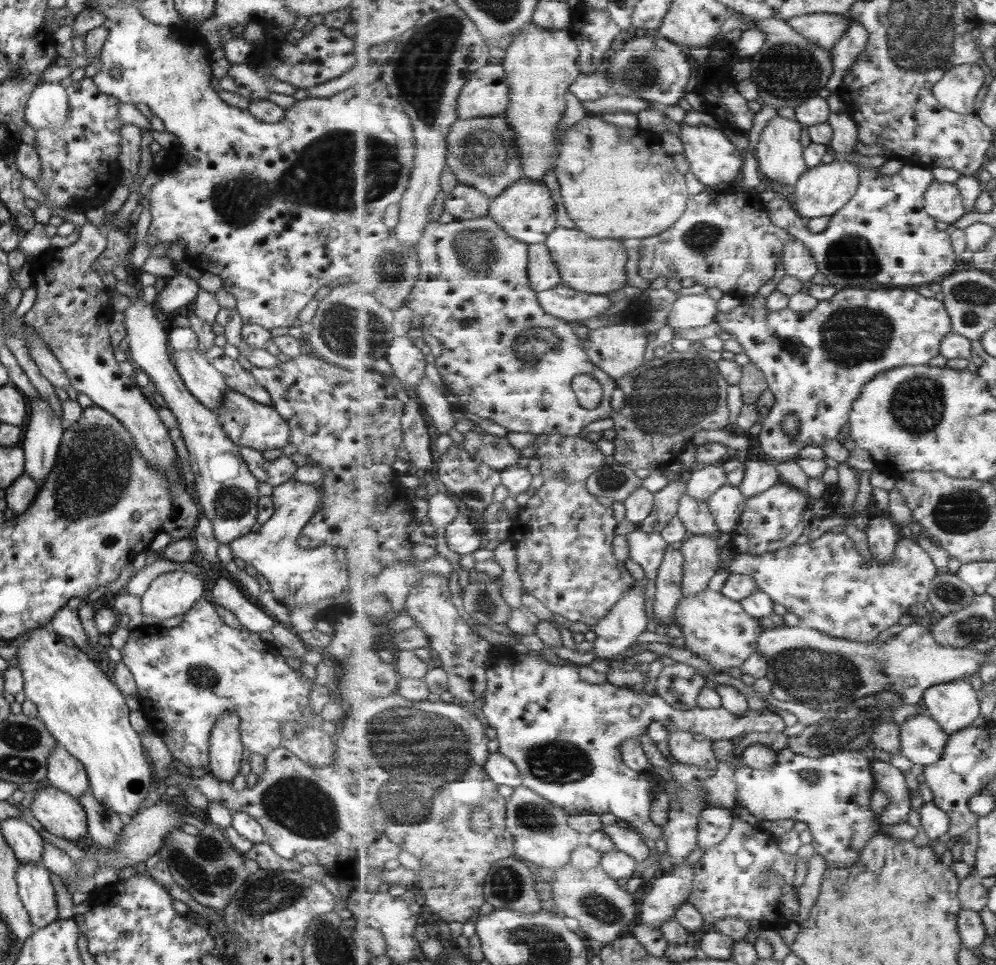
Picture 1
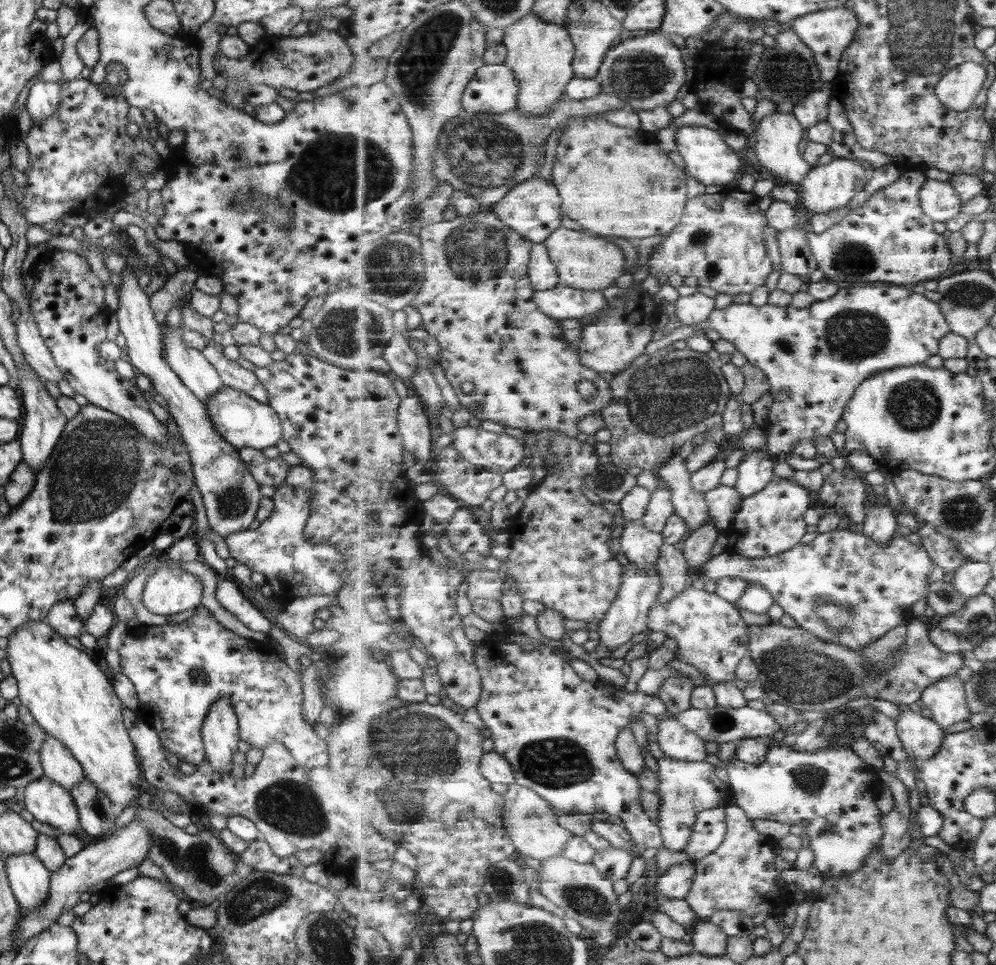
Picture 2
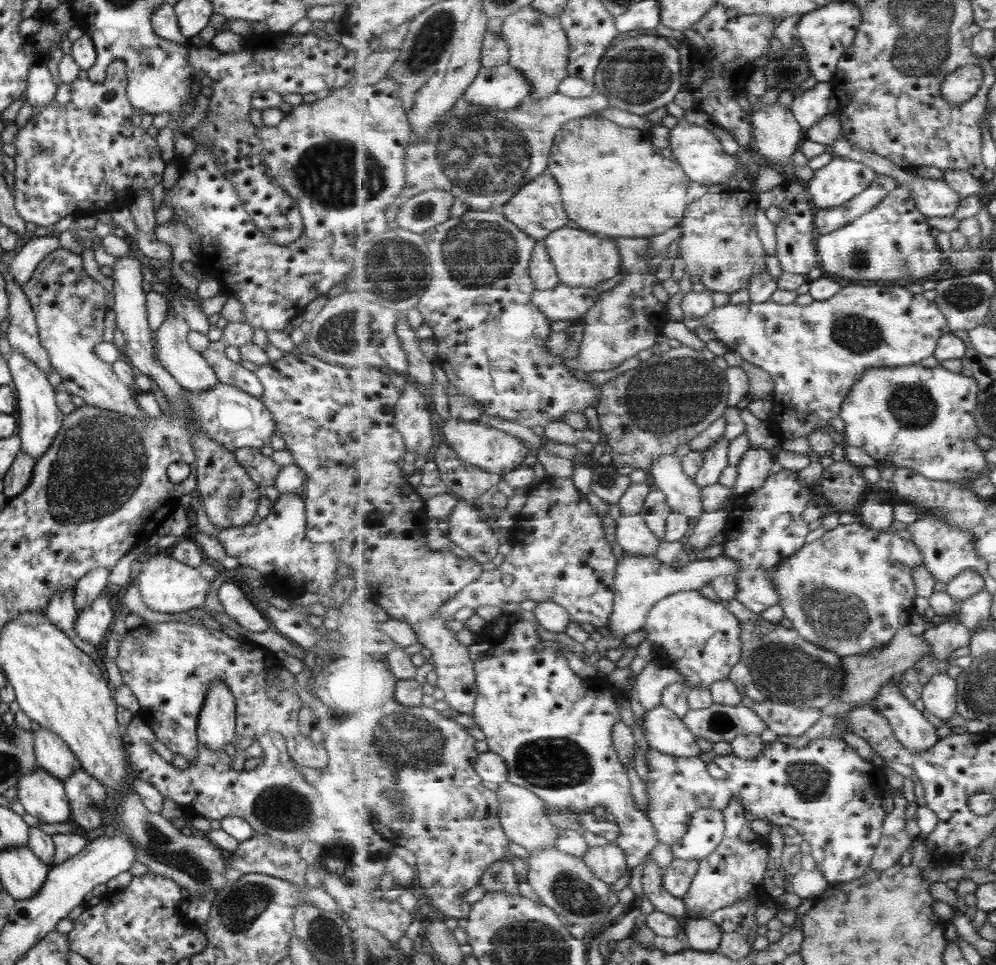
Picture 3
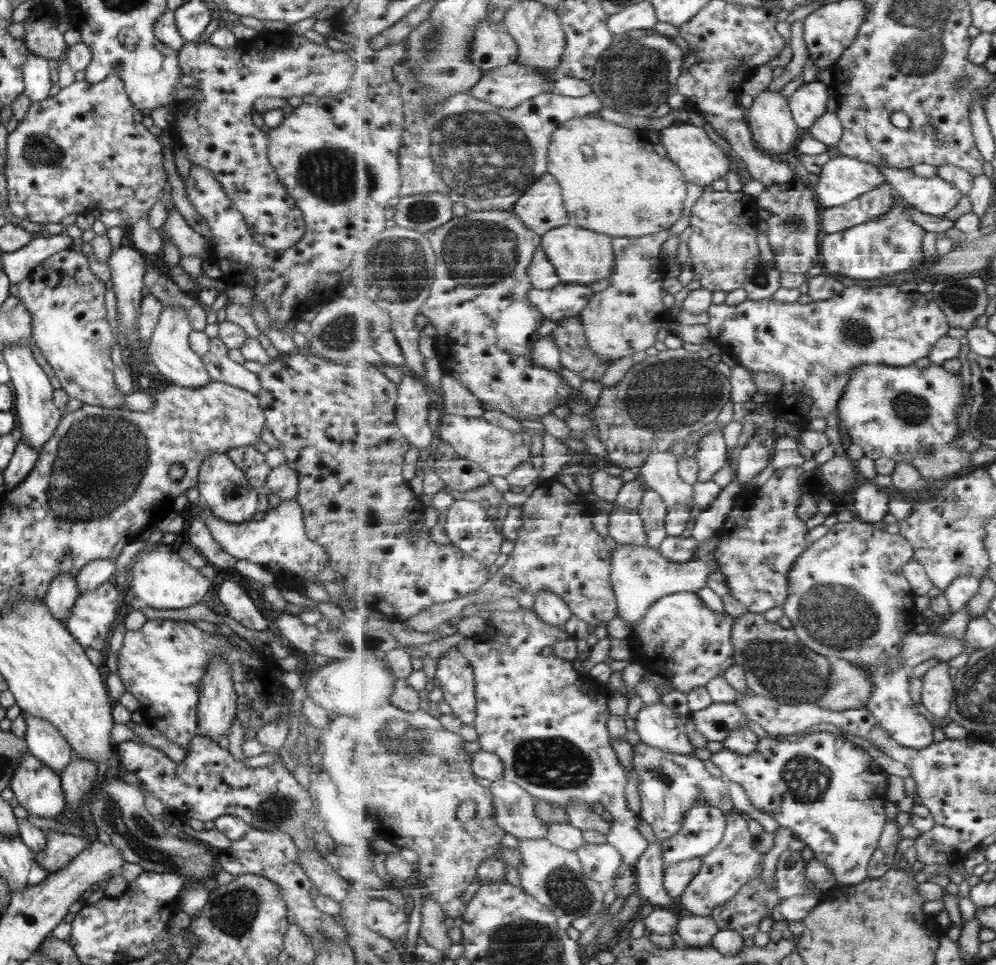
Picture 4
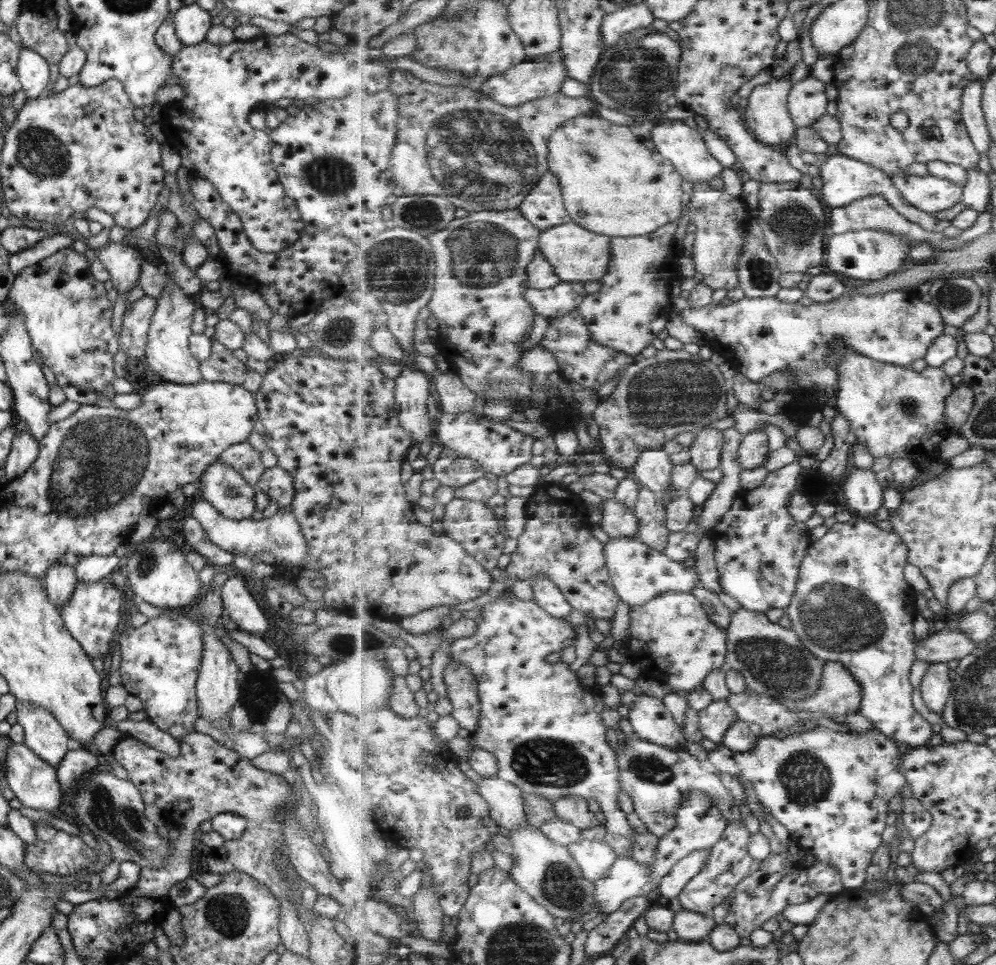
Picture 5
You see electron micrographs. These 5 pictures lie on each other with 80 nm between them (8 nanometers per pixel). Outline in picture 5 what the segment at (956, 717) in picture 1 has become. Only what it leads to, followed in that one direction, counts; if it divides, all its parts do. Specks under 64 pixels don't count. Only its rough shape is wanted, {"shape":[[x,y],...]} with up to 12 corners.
{"shape":[[931,663],[920,684],[925,704],[945,710],[954,683],[949,664]]}

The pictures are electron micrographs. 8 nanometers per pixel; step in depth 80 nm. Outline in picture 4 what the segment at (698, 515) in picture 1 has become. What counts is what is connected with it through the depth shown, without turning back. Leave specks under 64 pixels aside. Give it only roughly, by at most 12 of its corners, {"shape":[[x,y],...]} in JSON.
{"shape":[[673,450],[650,454],[637,469],[669,507],[697,506]]}

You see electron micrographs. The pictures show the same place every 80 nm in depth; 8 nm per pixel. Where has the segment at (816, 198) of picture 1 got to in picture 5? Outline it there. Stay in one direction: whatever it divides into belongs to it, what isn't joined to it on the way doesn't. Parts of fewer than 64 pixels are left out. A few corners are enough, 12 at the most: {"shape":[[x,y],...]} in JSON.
{"shape":[[829,156],[820,192],[828,209],[882,195],[916,226],[953,227],[909,204],[886,172],[855,157]]}

